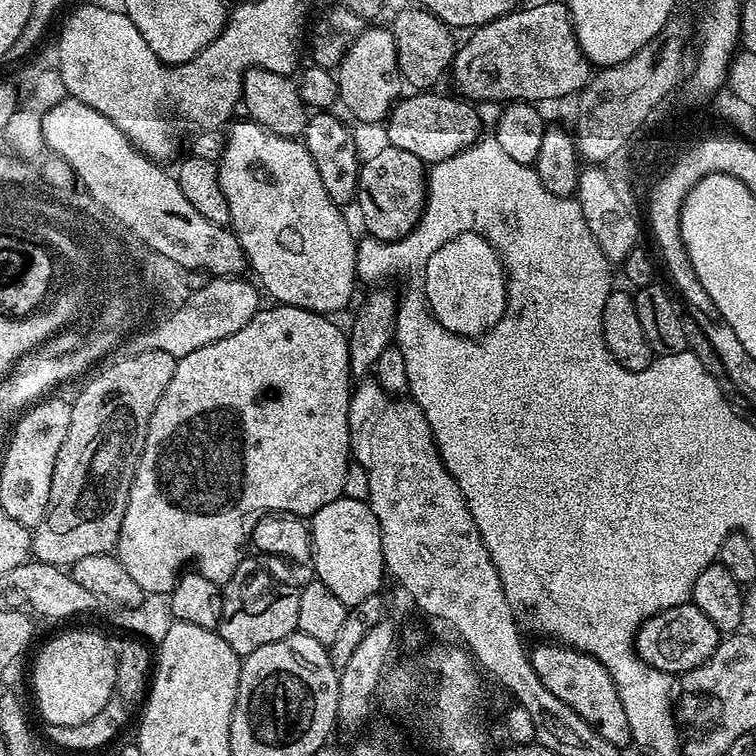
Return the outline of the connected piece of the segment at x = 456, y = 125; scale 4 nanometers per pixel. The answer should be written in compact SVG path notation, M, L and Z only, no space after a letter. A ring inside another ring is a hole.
M420 90L408 95L397 100L388 114L387 143L391 147L406 150L426 166L431 166L454 158L481 139L480 116L476 113L475 103L455 95L443 96L440 90Z

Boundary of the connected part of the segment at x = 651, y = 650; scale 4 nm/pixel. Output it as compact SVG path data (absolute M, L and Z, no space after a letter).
M691 602L654 614L636 631L636 652L649 664L663 672L683 674L702 666L720 645L722 633L698 606Z

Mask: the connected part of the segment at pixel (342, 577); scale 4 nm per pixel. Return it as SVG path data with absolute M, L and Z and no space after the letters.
M339 496L334 502L326 502L322 510L310 517L312 533L312 561L316 563L315 579L326 586L326 590L349 606L377 595L380 583L386 580L382 534L378 518L367 500L355 500Z

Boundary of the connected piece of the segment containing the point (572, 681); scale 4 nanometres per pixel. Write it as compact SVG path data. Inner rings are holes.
M540 642L536 649L531 649L530 655L542 686L546 686L546 690L550 690L554 698L562 698L562 702L566 702L566 706L570 706L570 710L574 710L574 714L578 714L582 722L586 722L602 738L606 738L606 742L621 746L632 744L632 731L626 710L623 709L614 682L602 662L581 652L579 648L555 642Z

